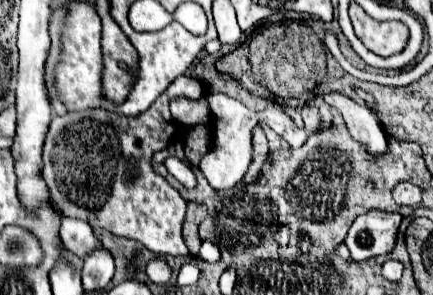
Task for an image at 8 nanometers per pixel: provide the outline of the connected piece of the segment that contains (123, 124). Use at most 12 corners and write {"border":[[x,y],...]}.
{"border":[[179,76],[135,118],[53,118],[43,178],[63,218],[191,256],[187,202],[151,168]]}

